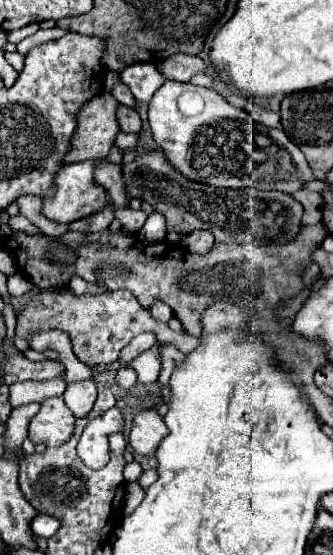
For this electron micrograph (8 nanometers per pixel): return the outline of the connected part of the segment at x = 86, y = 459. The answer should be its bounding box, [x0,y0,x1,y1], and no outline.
[78,408,124,470]

